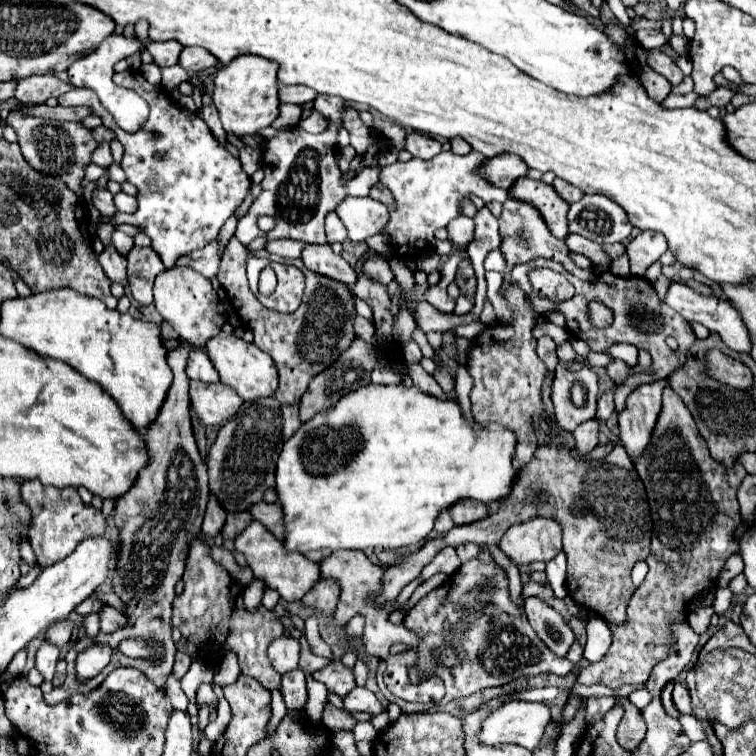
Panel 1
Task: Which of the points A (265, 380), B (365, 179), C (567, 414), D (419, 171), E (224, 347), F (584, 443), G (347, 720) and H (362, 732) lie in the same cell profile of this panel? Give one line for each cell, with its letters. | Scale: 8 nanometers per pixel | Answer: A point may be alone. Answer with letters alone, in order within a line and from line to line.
A E
B
C
D
F
G
H

